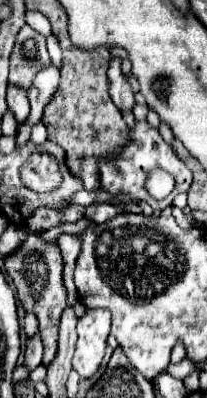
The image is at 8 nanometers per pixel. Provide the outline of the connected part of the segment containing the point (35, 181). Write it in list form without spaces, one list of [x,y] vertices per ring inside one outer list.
[[[47,153],[31,155],[29,163],[25,163],[25,167],[21,167],[21,179],[23,179],[25,187],[29,187],[37,193],[51,191],[61,183],[59,167],[57,167],[55,159]]]

